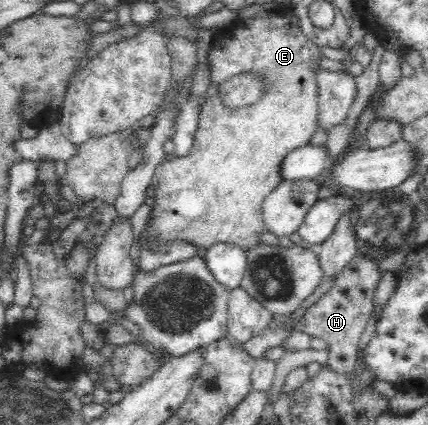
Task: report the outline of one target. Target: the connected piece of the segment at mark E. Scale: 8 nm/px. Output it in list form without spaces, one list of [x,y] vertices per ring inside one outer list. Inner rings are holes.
[[[296,16],[274,18],[250,18],[248,24],[240,28],[240,40],[212,38],[210,51],[206,54],[207,68],[210,70],[210,84],[200,100],[198,128],[190,154],[176,157],[170,162],[156,167],[152,185],[152,211],[144,230],[138,236],[138,246],[154,248],[152,242],[168,244],[174,240],[184,240],[198,248],[210,248],[216,243],[230,243],[243,248],[266,250],[260,236],[266,231],[262,221],[263,202],[281,182],[280,163],[288,152],[308,144],[318,126],[318,85],[315,68],[318,64],[319,48],[312,43],[298,26]],[[253,72],[267,76],[269,90],[261,102],[248,109],[228,109],[221,105],[218,86],[236,74]]]

